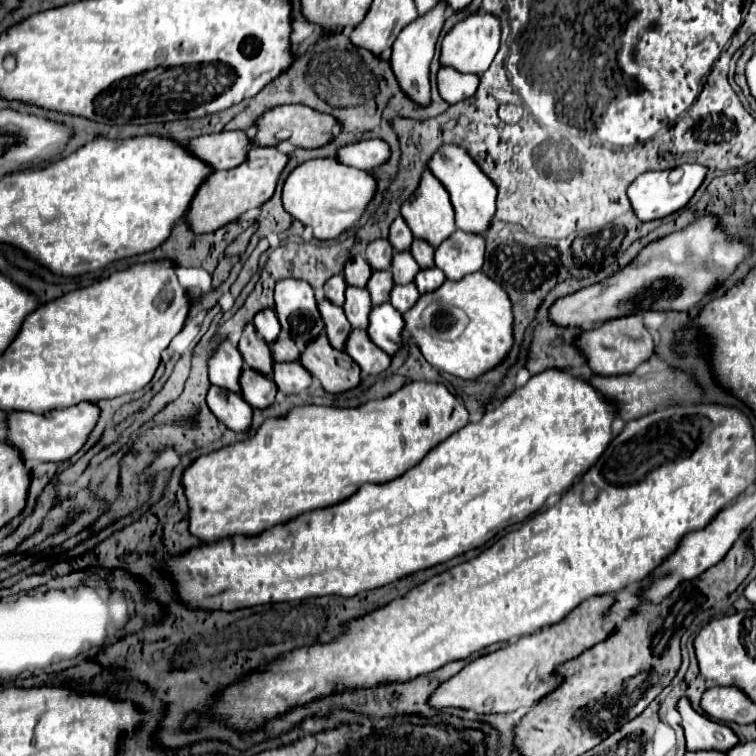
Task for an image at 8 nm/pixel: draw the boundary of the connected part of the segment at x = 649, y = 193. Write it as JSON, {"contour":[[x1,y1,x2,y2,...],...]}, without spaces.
{"contour":[[682,165,676,171,650,171,650,173,642,173,640,177,636,177,630,187,628,187,628,199,632,203,634,215,640,221,654,221,660,217,666,217,678,209,682,209,692,195,696,193,696,189,700,187,700,183,704,181,706,175,706,167,700,165]]}

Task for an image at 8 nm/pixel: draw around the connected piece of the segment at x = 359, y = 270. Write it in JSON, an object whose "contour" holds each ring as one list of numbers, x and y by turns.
{"contour":[[354,257,344,267,344,279,348,285,366,287,370,277,372,277,372,267,368,265,368,261,364,257]]}

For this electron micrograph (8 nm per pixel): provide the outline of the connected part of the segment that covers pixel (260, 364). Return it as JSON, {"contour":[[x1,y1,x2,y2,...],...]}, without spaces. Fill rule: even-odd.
{"contour":[[248,325,244,329,242,339,238,343,238,349,240,349,248,367,252,367,254,371,260,371,262,375,272,375,272,371,274,371,272,351,270,351,268,343,264,343,264,339,260,339,256,335,252,325]]}

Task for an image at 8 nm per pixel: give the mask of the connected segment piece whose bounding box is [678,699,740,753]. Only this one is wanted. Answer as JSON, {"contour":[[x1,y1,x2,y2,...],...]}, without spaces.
{"contour":[[680,699,678,711,682,715,682,727,686,733,688,751,728,753,740,741,730,727,720,725,716,721,710,721,708,717,696,713,688,699]]}

